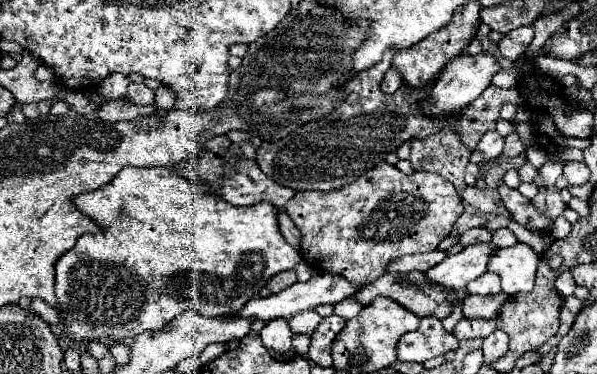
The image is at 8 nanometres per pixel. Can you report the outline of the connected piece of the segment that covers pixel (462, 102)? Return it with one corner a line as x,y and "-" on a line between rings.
463,52
463,54
459,54
455,60
451,60
445,66
445,70
439,76
441,80
435,82
429,100
425,100
421,106
425,110
429,110
429,116
441,116
441,114
457,112
457,110
465,108
469,104
469,100
475,100
491,84
491,78
499,70
501,70
499,60
493,54
489,54
489,52
481,52
477,56
471,56
471,54

